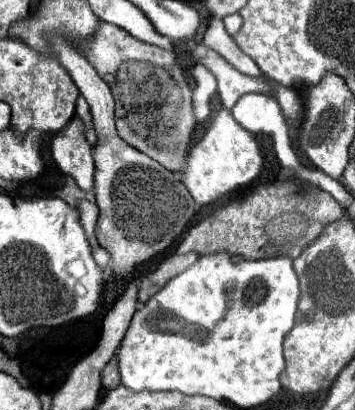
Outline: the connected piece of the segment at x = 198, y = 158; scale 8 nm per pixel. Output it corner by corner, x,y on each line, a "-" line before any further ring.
220,107
214,111
202,141
192,147
186,173
182,173
180,179
196,203
208,205
220,199
222,195
234,191
236,187
252,183
260,175
262,167
264,167
264,153
260,149
256,135
244,131
244,127
240,127
234,121
230,111

